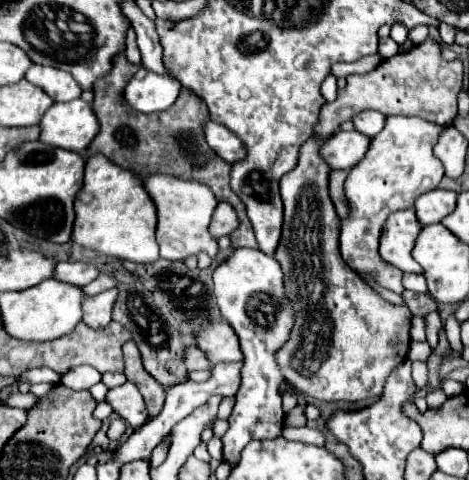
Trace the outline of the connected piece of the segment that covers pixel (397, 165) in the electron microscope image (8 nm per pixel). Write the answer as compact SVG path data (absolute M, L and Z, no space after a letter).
M386 117L384 129L372 137L368 155L348 171L344 193L348 199L348 217L340 227L340 253L350 269L360 275L370 275L380 287L394 293L404 293L402 273L384 263L378 255L378 239L386 217L398 209L414 207L414 201L438 187L442 179L442 163L434 157L432 147L438 141L442 127L420 117Z

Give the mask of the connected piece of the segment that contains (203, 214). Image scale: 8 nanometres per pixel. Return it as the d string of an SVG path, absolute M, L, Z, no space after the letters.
M156 173L156 175L144 175L140 179L150 199L156 205L156 213L158 213L156 239L160 245L160 257L170 261L182 261L184 257L198 255L200 251L206 251L210 257L216 257L218 253L216 239L208 235L208 223L214 207L218 205L212 191L204 183L196 183L194 179L186 181L176 175Z

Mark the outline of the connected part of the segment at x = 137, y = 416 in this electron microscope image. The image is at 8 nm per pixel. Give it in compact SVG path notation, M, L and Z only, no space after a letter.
M126 381L124 385L120 387L114 387L106 393L106 403L112 405L112 409L122 417L126 419L132 429L138 429L144 425L146 417L148 417L148 411L146 411L146 403L138 391L138 387L130 381Z

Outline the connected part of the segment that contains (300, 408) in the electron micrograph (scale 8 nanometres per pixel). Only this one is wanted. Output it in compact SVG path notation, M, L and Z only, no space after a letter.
M296 405L296 409L292 409L286 415L286 427L304 427L306 425L306 417L304 417L304 405Z

